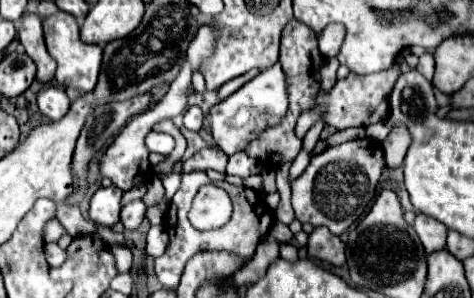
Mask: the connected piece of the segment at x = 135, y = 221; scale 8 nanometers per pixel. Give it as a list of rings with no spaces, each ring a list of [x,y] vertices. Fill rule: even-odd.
[[[138,199],[138,201],[130,201],[128,205],[122,207],[120,211],[120,221],[124,225],[124,229],[136,229],[146,215],[146,205]]]

